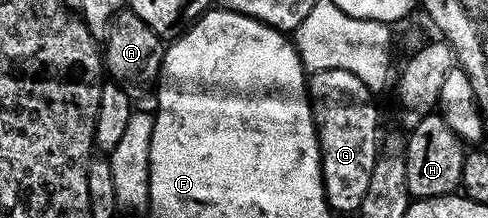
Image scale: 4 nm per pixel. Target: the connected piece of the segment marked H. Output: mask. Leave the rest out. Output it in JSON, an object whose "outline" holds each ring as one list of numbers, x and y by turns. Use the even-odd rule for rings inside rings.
{"outline":[[434,113,423,118,408,132,403,143,406,163,406,183,413,199,430,199,454,194,460,188,466,144,447,125,444,115]]}

